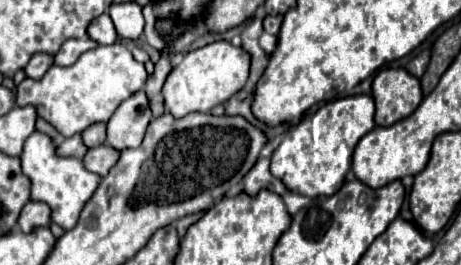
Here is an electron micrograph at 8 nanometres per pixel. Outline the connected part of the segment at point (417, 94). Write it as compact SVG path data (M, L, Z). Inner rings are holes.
M384 68L376 74L374 82L372 82L372 96L376 102L376 124L378 126L392 126L394 122L410 116L418 104L422 102L422 88L420 88L420 80L416 76L410 76L410 72L406 72L406 68Z

